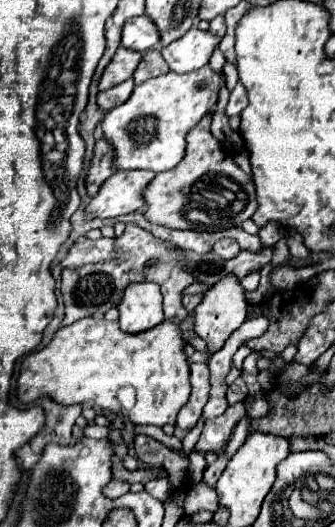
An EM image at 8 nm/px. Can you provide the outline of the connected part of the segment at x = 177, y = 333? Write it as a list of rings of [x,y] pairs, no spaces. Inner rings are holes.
[[[81,319],[73,325],[61,327],[51,343],[39,351],[33,351],[23,361],[23,369],[19,375],[19,399],[23,403],[35,401],[39,395],[49,395],[61,405],[85,405],[91,403],[95,407],[113,411],[125,417],[134,425],[157,425],[163,427],[167,423],[175,425],[175,417],[179,409],[187,403],[191,393],[189,383],[189,363],[183,351],[185,347],[183,331],[179,323],[165,319],[157,329],[149,329],[145,333],[125,333],[119,329],[117,321],[107,319]]]

